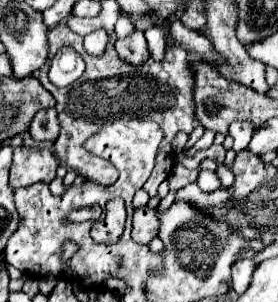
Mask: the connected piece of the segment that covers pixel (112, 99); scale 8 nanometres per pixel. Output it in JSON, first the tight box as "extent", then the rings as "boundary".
{"extent":[30,23,194,197],"boundary":[[[58,23],[54,29],[48,31],[48,53],[56,53],[64,45],[76,49],[86,63],[82,77],[78,77],[68,87],[62,87],[62,89],[54,87],[46,77],[48,63],[40,71],[34,71],[30,77],[38,79],[44,85],[44,89],[48,89],[52,93],[52,97],[56,99],[56,111],[58,111],[58,119],[60,119],[60,135],[54,143],[56,157],[98,185],[112,185],[118,179],[118,171],[106,159],[100,159],[100,157],[88,153],[82,147],[82,143],[90,135],[94,135],[104,123],[110,123],[116,117],[138,117],[138,119],[156,121],[160,125],[160,129],[164,131],[164,139],[158,147],[156,167],[144,185],[144,191],[150,197],[154,197],[158,193],[158,185],[170,175],[170,171],[174,167],[174,153],[172,153],[170,141],[174,139],[174,135],[178,131],[192,133],[192,129],[194,129],[194,103],[192,103],[194,71],[190,69],[188,53],[182,47],[168,47],[166,57],[160,63],[148,59],[142,67],[128,67],[118,59],[118,55],[114,51],[116,40],[116,33],[112,32],[102,57],[94,57],[94,55],[86,53],[80,35],[72,33],[66,23]]]}

